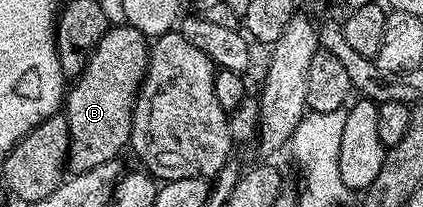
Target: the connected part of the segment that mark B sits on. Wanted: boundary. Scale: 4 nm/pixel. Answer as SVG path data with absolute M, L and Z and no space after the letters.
M128 23L112 25L92 52L87 66L68 87L63 114L69 127L67 168L70 173L95 170L95 166L103 166L103 162L118 159L124 148L126 151L134 102L149 65L150 47L148 37Z

